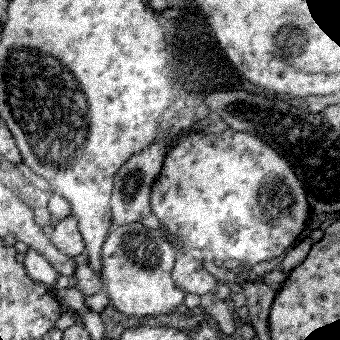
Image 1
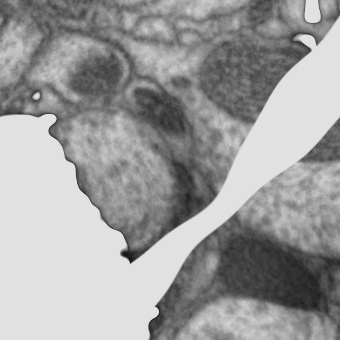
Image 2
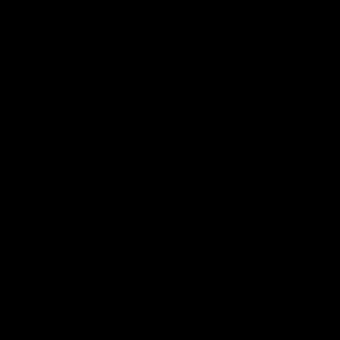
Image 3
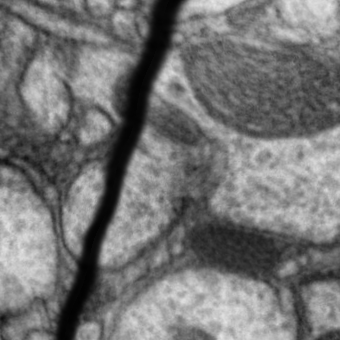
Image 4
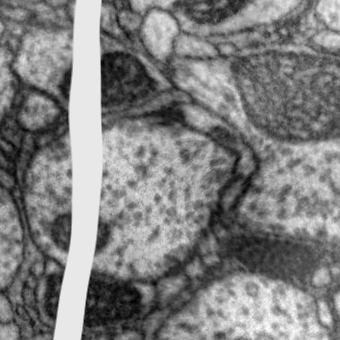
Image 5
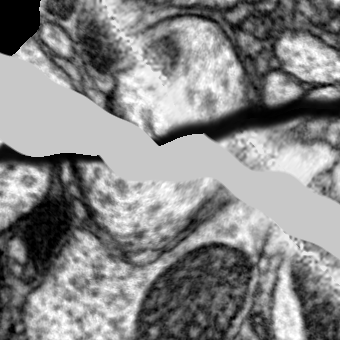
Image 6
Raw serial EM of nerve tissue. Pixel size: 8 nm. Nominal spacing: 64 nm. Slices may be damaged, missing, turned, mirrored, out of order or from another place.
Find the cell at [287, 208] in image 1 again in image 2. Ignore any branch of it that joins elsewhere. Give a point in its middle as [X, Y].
[106, 198]

